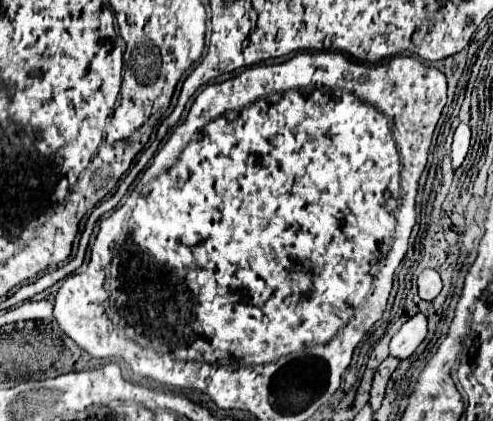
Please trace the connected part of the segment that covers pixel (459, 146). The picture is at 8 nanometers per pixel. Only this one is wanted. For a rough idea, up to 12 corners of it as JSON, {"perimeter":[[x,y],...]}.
{"perimeter":[[461,123],[453,137],[453,167],[457,169],[469,149],[471,127]]}

